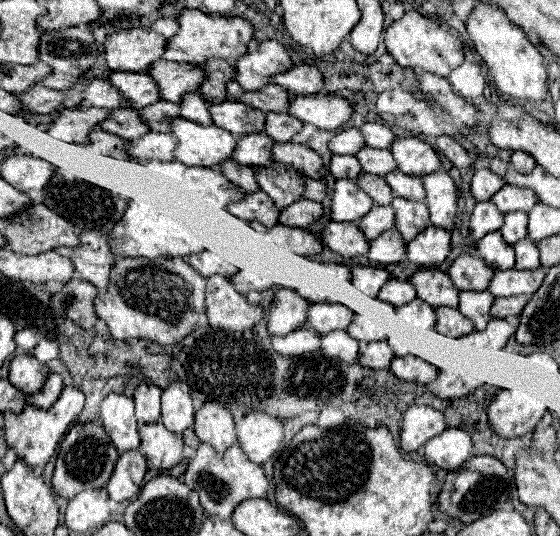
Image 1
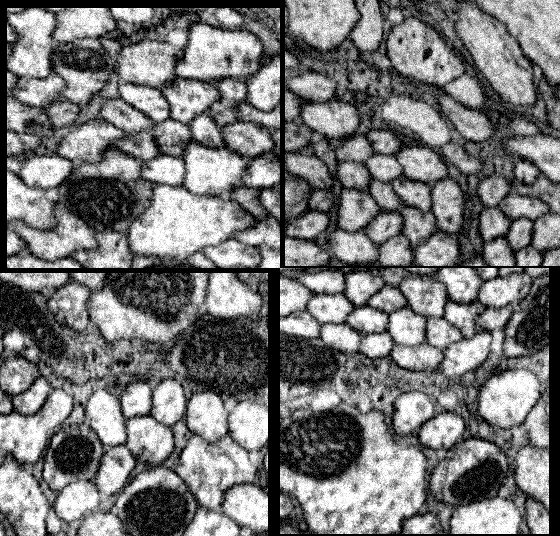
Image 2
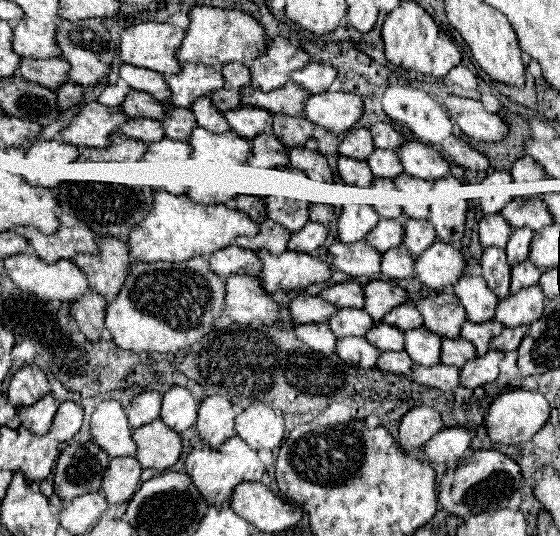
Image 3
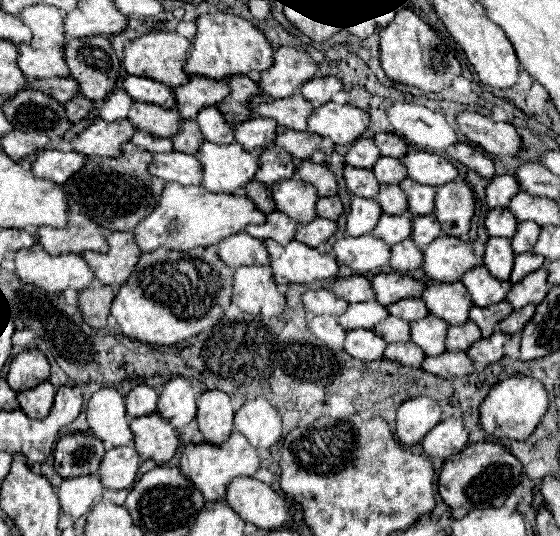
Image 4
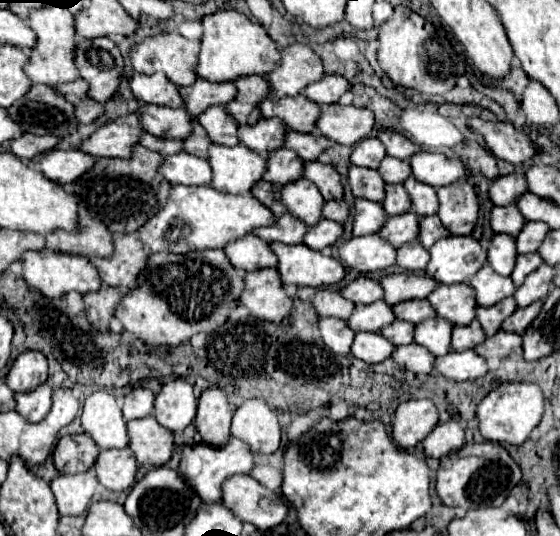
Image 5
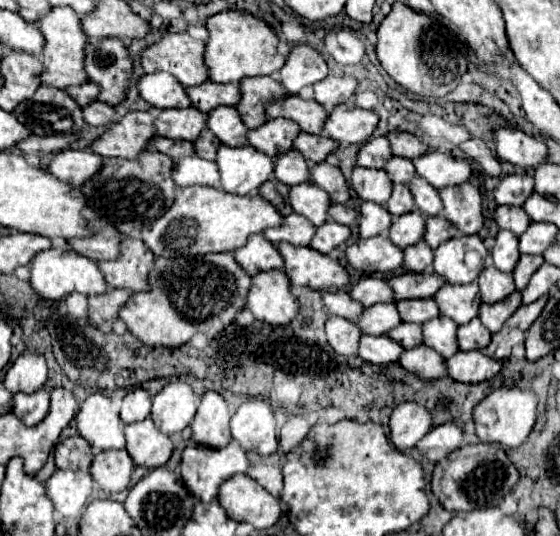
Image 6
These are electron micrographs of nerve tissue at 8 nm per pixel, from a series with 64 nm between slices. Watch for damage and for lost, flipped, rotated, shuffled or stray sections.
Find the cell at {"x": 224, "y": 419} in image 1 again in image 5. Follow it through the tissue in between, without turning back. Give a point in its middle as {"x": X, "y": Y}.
{"x": 213, "y": 420}

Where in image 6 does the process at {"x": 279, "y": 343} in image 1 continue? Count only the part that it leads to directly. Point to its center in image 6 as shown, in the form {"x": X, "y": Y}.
{"x": 344, "y": 336}

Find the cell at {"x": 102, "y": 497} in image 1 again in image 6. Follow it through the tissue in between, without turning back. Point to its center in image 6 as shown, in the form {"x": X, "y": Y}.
{"x": 68, "y": 491}

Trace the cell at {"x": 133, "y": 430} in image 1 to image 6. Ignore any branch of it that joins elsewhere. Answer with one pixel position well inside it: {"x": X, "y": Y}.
{"x": 98, "y": 424}

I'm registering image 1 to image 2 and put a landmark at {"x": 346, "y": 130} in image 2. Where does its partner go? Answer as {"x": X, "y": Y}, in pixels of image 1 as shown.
{"x": 344, "y": 125}

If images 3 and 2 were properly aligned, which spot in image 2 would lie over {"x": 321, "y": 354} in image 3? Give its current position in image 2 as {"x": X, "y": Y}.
{"x": 310, "y": 343}

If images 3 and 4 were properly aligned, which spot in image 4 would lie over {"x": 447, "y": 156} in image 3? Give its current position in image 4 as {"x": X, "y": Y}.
{"x": 447, "y": 162}

